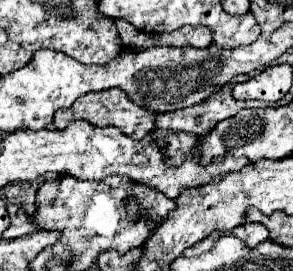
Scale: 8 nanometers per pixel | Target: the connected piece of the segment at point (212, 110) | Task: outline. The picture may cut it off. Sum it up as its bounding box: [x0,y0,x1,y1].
[155,70,267,136]

